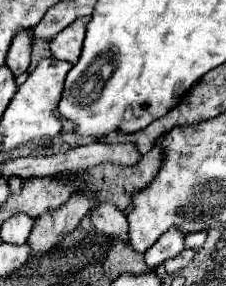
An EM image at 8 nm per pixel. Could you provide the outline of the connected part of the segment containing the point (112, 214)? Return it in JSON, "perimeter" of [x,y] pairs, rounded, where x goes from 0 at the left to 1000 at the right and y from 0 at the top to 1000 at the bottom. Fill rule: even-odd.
{"perimeter":[[[465,703],[465,710],[429,717],[394,745],[394,759],[403,759],[403,787],[420,801],[438,801],[438,808],[456,808],[473,822],[500,822],[509,836],[535,836],[535,843],[562,836],[562,808],[571,808],[562,759],[500,710]]]}

